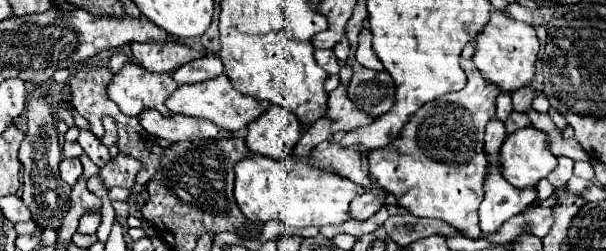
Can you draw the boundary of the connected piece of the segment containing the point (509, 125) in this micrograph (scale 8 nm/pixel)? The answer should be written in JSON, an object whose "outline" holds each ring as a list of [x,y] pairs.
{"outline":[[[513,111],[513,113],[507,117],[507,121],[505,121],[505,129],[513,129],[513,131],[523,129],[523,127],[527,127],[527,125],[531,125],[529,119],[527,119],[527,115],[525,115],[525,113],[515,113],[515,111]]]}

